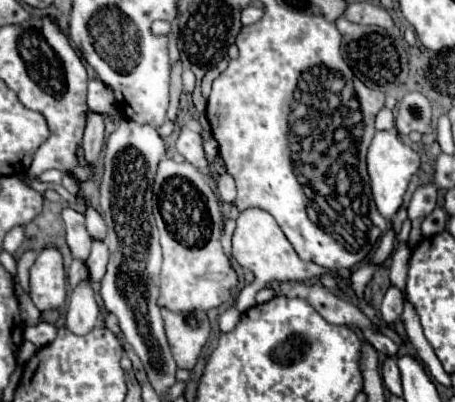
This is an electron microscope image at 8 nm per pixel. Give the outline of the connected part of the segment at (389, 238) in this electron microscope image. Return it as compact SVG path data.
M389 228L389 230L383 234L383 238L381 238L381 242L379 242L379 248L377 248L377 252L375 252L375 256L373 256L371 260L377 262L377 264L381 264L381 262L391 254L393 246L395 246L395 232Z

